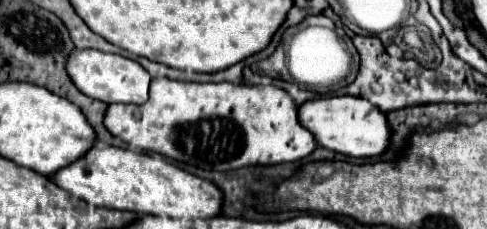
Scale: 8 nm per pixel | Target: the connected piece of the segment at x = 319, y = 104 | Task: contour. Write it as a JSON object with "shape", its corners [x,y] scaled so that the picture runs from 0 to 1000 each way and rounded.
{"shape":[[[706,415],[628,441],[612,467],[612,528],[645,590],[657,642],[715,686],[768,686],[797,642],[801,563],[793,537],[793,502],[739,424]]]}

